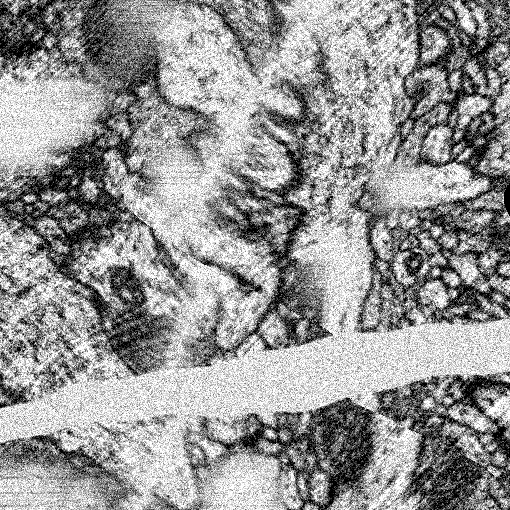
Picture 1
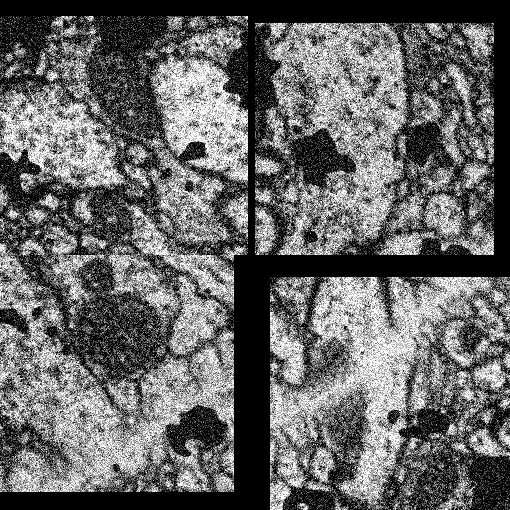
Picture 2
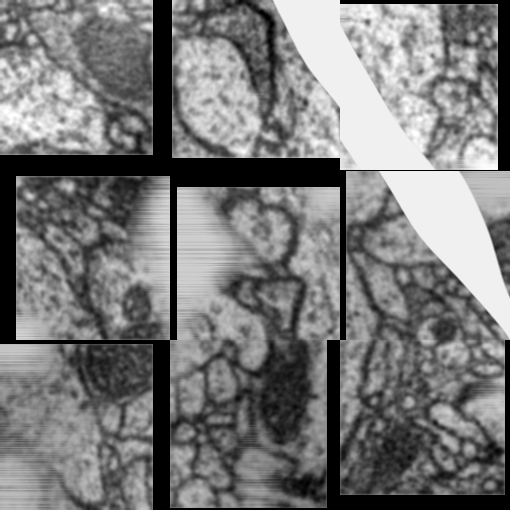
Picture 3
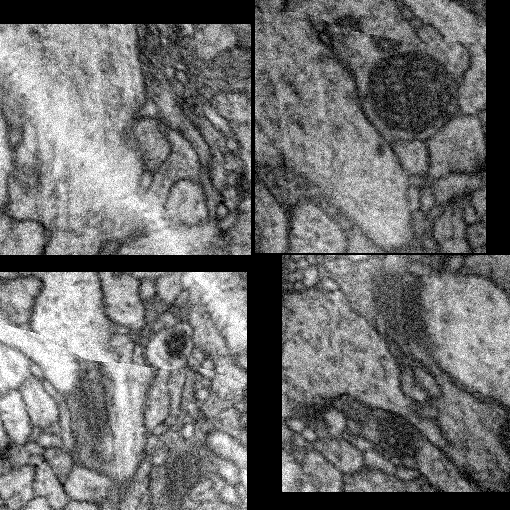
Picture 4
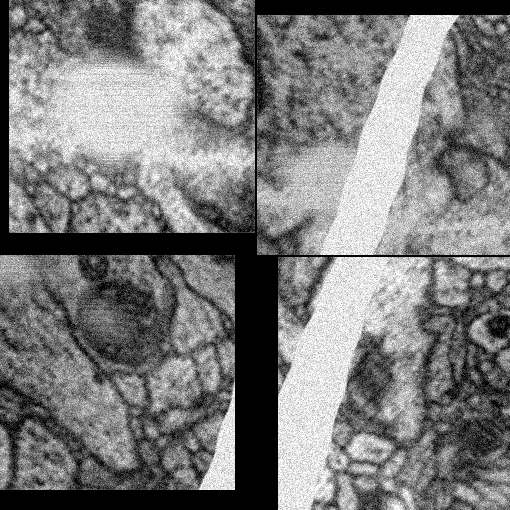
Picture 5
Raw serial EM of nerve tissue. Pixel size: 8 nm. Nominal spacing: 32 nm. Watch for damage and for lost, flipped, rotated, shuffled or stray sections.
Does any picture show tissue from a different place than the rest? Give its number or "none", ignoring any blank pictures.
none

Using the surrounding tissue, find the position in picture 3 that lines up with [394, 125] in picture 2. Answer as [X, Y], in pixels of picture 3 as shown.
[431, 73]

